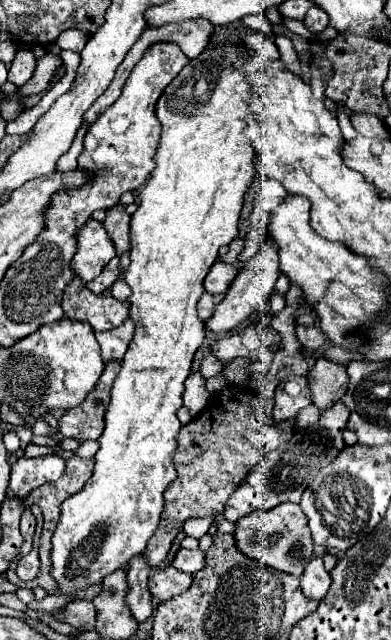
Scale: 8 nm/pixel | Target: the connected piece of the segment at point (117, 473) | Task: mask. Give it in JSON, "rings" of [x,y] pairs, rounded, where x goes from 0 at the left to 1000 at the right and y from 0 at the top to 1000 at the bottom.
{"rings":[[[560,69],[550,75],[535,75],[535,78],[519,78],[499,94],[488,94],[468,113],[422,138],[417,150],[402,156],[402,166],[396,166],[396,181],[402,188],[412,191],[417,197],[417,209],[412,209],[412,228],[396,241],[396,266],[386,269],[386,278],[376,281],[371,294],[361,297],[361,313],[355,313],[355,325],[350,331],[335,338],[335,413],[320,425],[320,441],[330,444],[335,450],[335,463],[330,463],[330,472],[335,472],[335,500],[345,503],[345,522],[340,522],[340,531],[330,538],[330,547],[309,566],[309,581],[304,588],[294,591],[289,597],[289,606],[284,606],[284,628],[274,634],[274,644],[269,644],[269,672],[258,678],[258,684],[248,688],[253,691],[253,703],[243,709],[243,734],[238,734],[238,744],[223,750],[223,756],[187,775],[176,775],[161,788],[156,788],[156,813],[146,819],[146,828],[136,834],[136,856],[130,856],[130,900],[141,903],[146,909],[146,919],[151,919],[151,928],[166,931],[176,941],[192,941],[197,938],[197,925],[212,922],[212,919],[228,919],[228,916],[243,916],[243,913],[258,913],[269,900],[279,900],[284,894],[304,891],[304,888],[320,888],[330,881],[330,875],[345,869],[345,866],[361,866],[371,859],[371,850],[376,844],[391,838],[391,831],[402,828],[407,822],[407,813],[412,813],[412,800],[417,800],[417,769],[422,763],[453,747],[453,734],[448,734],[448,725],[442,725],[442,706],[453,703],[453,678],[458,678],[458,669],[463,669],[463,659],[453,656],[453,641],[468,634],[468,597],[478,594],[483,581],[488,581],[488,566],[494,566],[494,556],[499,550],[514,544],[519,531],[524,531],[524,506],[509,500],[504,488],[499,488],[499,478],[504,478],[504,469],[514,466],[514,459],[524,456],[519,450],[519,434],[529,431],[535,419],[545,416],[545,409],[555,406],[555,394],[565,384],[575,381],[591,381],[591,375],[606,372],[606,350],[611,350],[611,331],[621,325],[621,306],[632,300],[632,294],[642,291],[647,278],[652,278],[652,234],[647,228],[637,225],[637,219],[621,213],[621,200],[627,200],[627,191],[621,184],[637,178],[637,153],[642,153],[642,138],[627,125],[627,119],[616,113],[601,109],[601,97],[616,94],[627,88],[627,75],[621,69]]]}

